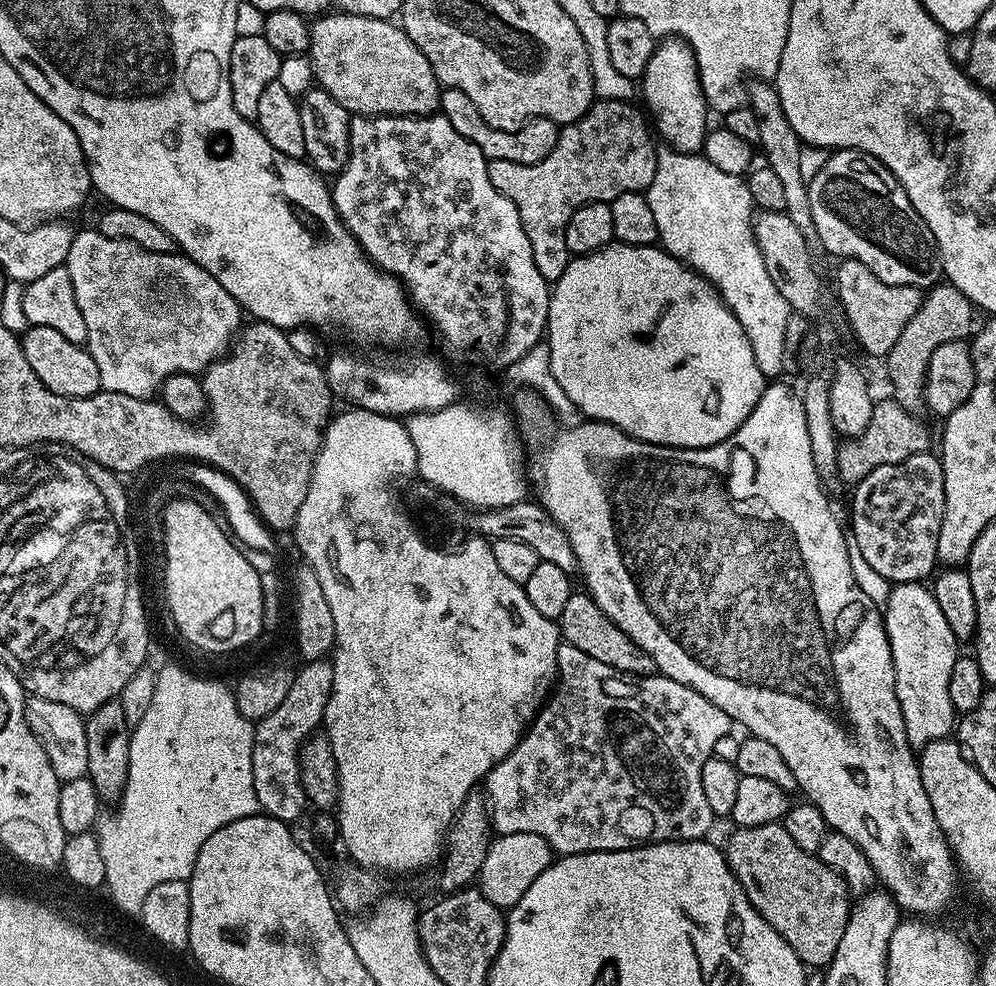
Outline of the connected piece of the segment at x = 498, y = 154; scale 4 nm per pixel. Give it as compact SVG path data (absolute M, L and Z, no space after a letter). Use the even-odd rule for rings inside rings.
M444 88L441 91L439 111L448 119L450 126L454 126L458 134L462 134L462 138L474 142L474 146L482 150L487 160L537 164L542 162L542 158L546 158L546 154L550 154L550 150L554 150L554 142L558 142L560 133L560 128L556 123L547 120L545 116L526 121L517 132L498 130L485 122L482 114L478 114L474 102L470 102L470 98L466 98L466 94L462 94L462 90L457 88Z

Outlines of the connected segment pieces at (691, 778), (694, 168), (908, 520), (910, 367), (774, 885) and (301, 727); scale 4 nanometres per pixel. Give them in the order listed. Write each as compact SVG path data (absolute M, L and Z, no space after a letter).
M563 642L558 646L556 675L558 679L555 681L554 687L544 707L536 713L536 719L529 724L528 731L524 733L523 738L518 742L518 746L514 746L514 750L510 750L510 754L506 754L506 758L502 758L502 762L498 762L498 766L494 766L490 769L482 781L482 792L487 799L488 811L491 813L491 827L501 836L505 836L506 834L538 834L542 838L546 838L546 842L552 847L553 853L559 854L560 856L573 856L574 854L582 854L583 852L613 852L614 850L630 848L637 844L650 844L657 840L705 839L705 837L709 835L708 831L712 828L714 817L710 810L710 805L706 803L706 798L702 794L702 766L712 756L714 742L718 742L718 738L729 735L729 733L733 731L734 722L732 719L722 710L718 710L718 706L714 706L714 702L702 698L702 694L698 694L690 686L686 686L682 682L674 682L669 676L661 676L659 674L655 676L637 676L635 678L626 676L623 672L614 670L610 666L605 666L602 662L590 658L590 654L582 654L582 650L578 650L578 646L570 646Z
M660 150L656 153L654 182L650 182L646 195L654 214L654 222L658 225L659 247L676 260L687 264L716 289L734 318L738 318L742 330L746 330L746 338L750 338L750 346L754 350L754 362L758 362L758 370L762 370L764 377L783 377L780 375L785 375L786 372L783 355L786 353L787 319L793 311L786 298L778 294L778 286L770 282L766 262L762 262L762 250L758 250L756 245L752 229L754 205L747 179L744 176L726 174L726 170L718 170L718 166L714 166L714 162L710 162L702 154Z
M920 452L897 464L878 466L853 492L850 530L870 566L893 585L927 581L938 564L938 530L942 530L944 471L939 455Z
M950 283L934 284L924 292L924 303L914 318L906 322L906 330L898 334L898 342L894 342L886 357L888 380L892 383L891 395L907 412L920 414L925 411L924 375L928 369L928 359L934 350L938 350L938 346L942 346L942 342L965 339L973 331L972 312L974 305L966 298L966 294Z
M783 823L736 828L733 833L726 847L726 859L754 910L790 942L790 950L798 954L805 966L827 969L848 925L850 893L844 879L826 866L819 855L802 850L786 834Z
M331 659L310 660L301 672L292 677L292 685L278 705L278 710L255 725L252 769L254 794L260 803L260 812L285 822L293 822L306 809L304 787L300 785L300 752L306 741L324 723L326 702L334 690L334 666Z

